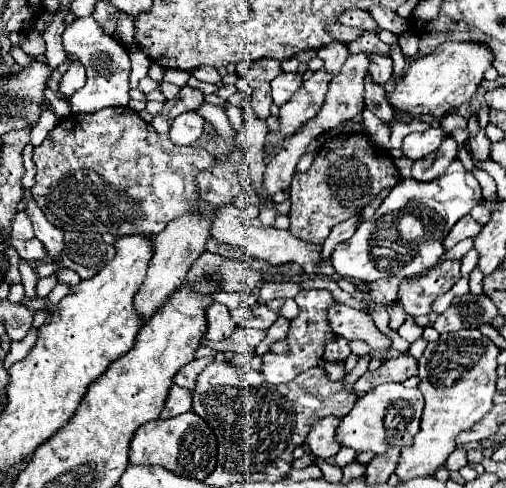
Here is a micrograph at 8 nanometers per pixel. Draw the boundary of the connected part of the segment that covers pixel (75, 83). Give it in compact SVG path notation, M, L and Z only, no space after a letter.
M72 63L70 69L62 75L60 81L60 91L70 97L74 91L78 91L82 85L86 83L86 75L84 75L84 67L80 63Z

